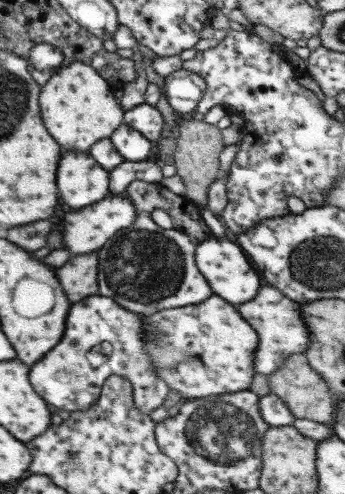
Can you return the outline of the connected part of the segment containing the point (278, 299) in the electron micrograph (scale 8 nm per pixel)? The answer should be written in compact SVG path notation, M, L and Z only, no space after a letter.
M260 287L260 295L252 299L252 303L242 303L240 311L248 315L248 323L256 327L256 335L260 335L260 351L254 351L254 373L256 375L271 374L283 365L288 359L286 355L299 354L307 348L310 332L300 323L298 305L290 299L286 299L280 291L272 287Z

